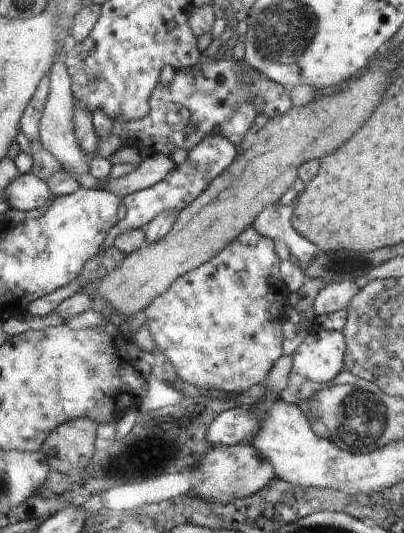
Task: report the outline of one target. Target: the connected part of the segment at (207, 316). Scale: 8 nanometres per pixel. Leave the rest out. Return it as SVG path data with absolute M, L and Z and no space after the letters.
M253 226L246 228L242 235L234 242L224 247L214 258L208 260L207 263L202 264L197 269L188 271L186 274L179 276L174 284L166 292L163 292L146 311L146 327L150 329L152 338L157 344L156 353L159 354L161 360L168 360L174 366L176 374L184 382L204 388L204 390L222 390L222 392L243 393L251 386L265 382L270 369L280 356L282 356L282 320L286 318L286 308L284 308L284 295L288 298L292 292L286 286L283 278L278 274L278 264L282 261L278 260L276 254L276 244L269 237L261 236Z

